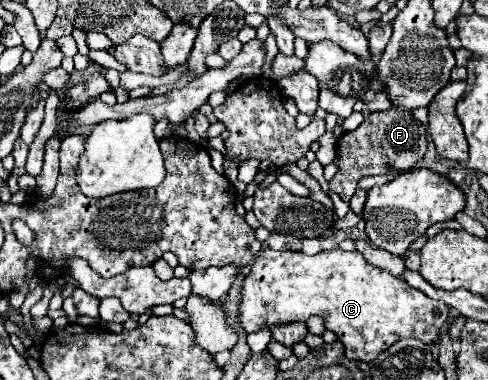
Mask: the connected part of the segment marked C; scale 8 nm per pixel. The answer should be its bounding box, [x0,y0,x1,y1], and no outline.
[238,248,450,362]

